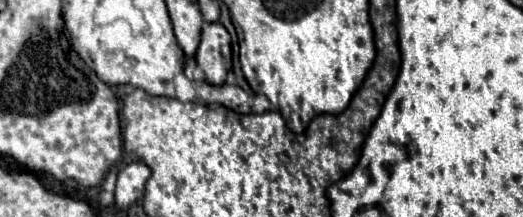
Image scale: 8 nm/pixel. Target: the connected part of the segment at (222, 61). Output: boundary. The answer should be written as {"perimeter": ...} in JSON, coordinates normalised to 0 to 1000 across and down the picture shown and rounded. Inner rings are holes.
{"perimeter":[[[388,111],[384,203],[373,249],[377,304],[392,332],[400,387],[426,387],[442,313],[442,166],[426,111]]]}

